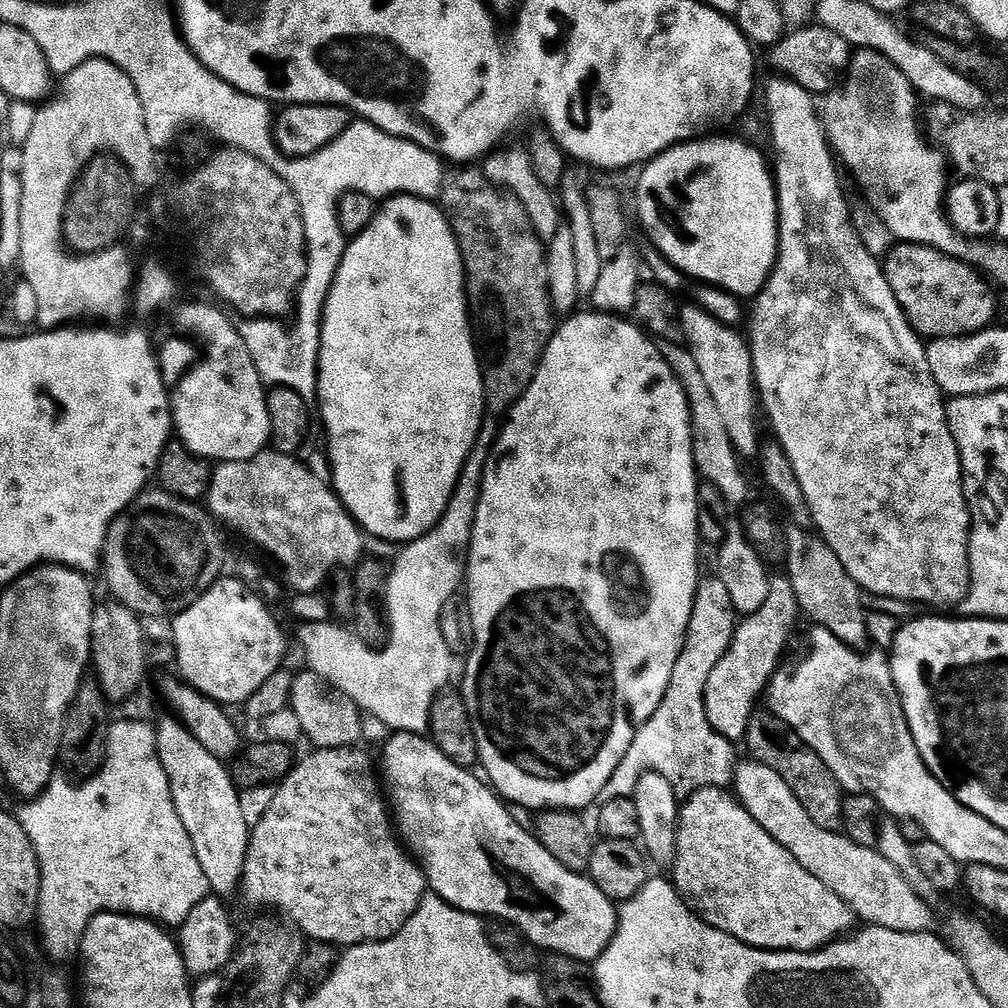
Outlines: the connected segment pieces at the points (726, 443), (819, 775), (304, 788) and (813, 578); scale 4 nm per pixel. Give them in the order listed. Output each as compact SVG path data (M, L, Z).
M665 340L659 341L660 352L666 358L666 362L670 366L670 370L674 370L674 374L678 378L678 382L682 386L682 390L688 399L690 406L690 414L692 415L692 449L694 450L694 462L696 463L696 471L705 481L718 486L718 490L722 490L722 498L726 498L729 505L743 505L749 499L748 496L748 476L744 473L742 457L736 451L734 442L730 442L730 433L726 431L726 425L718 410L718 406L714 403L714 397L704 379L698 361L694 359L694 354L684 344L671 344Z
M767 710L757 711L753 715L748 727L747 744L747 755L760 764L770 766L770 770L782 774L782 778L794 790L798 802L802 802L802 806L818 826L831 832L841 831L846 793L840 787L838 778L834 778L834 774L826 766L826 762L822 762L822 758L814 754L809 744L804 744L796 732Z
M359 747L351 748L316 748L305 758L297 763L288 777L279 781L274 802L270 802L266 815L262 822L251 825L246 850L246 862L244 863L244 879L242 881L242 893L248 900L256 896L256 880L252 876L284 876L284 896L288 899L287 919L300 929L301 933L309 941L322 941L335 946L351 946L353 944L370 944L373 940L388 940L391 936L397 936L406 926L406 922L418 910L418 906L424 900L429 891L428 879L424 876L424 869L406 851L405 845L398 839L394 831L394 820L390 815L389 805L386 803L385 793L382 791L378 772L372 769L372 760L364 752L359 752Z
M799 526L787 529L788 558L786 574L794 586L796 600L800 603L800 611L809 616L813 625L830 630L842 642L851 648L859 649L869 643L868 618L866 607L860 601L862 590L850 578L846 566L838 560L838 554L830 550L830 546L815 531Z

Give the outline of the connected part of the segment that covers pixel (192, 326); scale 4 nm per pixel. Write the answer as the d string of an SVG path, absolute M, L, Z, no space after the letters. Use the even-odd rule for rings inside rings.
M184 304L176 312L176 324L181 328L177 329L199 341L202 345L202 355L194 367L174 385L174 391L171 393L174 432L179 443L185 444L203 460L209 462L249 460L265 451L272 439L266 385L254 366L254 358L250 358L250 350L246 350L246 342L242 342L239 327L234 320L232 324L233 317L223 307L212 304Z

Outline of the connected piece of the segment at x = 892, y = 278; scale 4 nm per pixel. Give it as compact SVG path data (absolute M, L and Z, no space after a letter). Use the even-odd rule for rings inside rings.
M900 242L892 247L896 248L890 249L888 257L882 260L884 277L917 336L929 341L969 336L995 321L992 320L996 316L993 285L972 265L925 244Z

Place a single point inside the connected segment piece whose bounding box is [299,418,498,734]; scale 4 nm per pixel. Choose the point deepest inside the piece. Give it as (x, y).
(398, 685)

